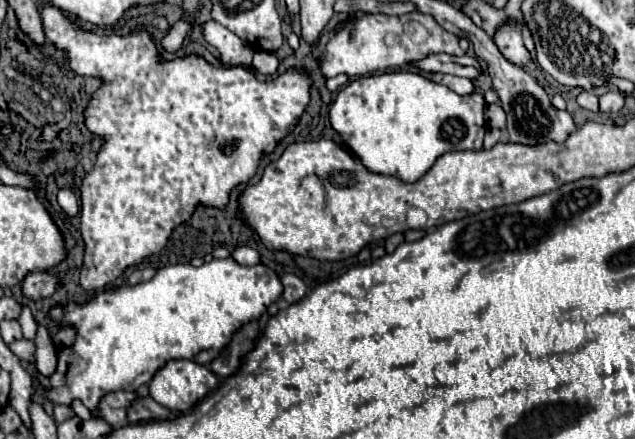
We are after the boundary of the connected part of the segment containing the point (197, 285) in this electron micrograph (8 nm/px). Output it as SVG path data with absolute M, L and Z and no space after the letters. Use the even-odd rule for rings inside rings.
M229 256L214 258L199 268L191 264L165 266L149 282L99 292L85 306L67 304L51 308L49 316L53 320L63 320L77 328L77 340L71 348L63 348L57 354L57 372L51 378L39 376L39 382L47 388L47 396L55 404L71 404L71 400L79 398L91 410L93 418L99 418L99 404L105 394L117 390L137 390L139 386L149 384L169 360L211 364L211 360L221 354L241 326L251 320L259 320L273 302L281 300L281 296L283 284L277 272L265 264L241 266Z

